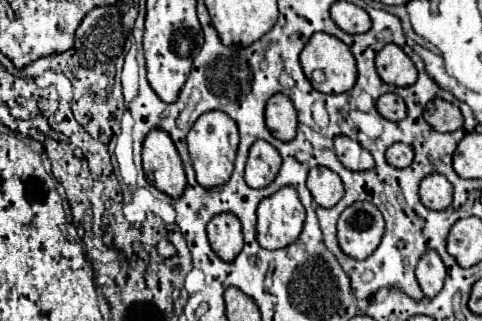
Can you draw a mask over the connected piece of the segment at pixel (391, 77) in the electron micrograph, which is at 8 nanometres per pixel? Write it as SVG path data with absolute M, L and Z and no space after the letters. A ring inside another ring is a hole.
M389 43L379 51L375 65L377 65L379 77L389 85L407 87L417 81L417 69L415 69L413 61L395 43Z

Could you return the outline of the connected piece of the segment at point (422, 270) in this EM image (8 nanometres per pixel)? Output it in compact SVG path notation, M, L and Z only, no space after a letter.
M429 249L417 263L417 281L425 293L425 297L435 297L435 293L439 293L439 289L443 289L443 281L447 275L447 269L439 257L437 251Z

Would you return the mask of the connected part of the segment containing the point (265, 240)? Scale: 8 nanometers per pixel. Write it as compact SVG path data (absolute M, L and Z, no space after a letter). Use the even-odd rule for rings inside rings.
M281 187L257 205L257 241L265 249L281 249L303 231L305 209L295 187Z

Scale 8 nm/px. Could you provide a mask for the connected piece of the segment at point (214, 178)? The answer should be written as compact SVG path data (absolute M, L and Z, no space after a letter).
M207 111L195 121L191 131L187 133L187 147L189 147L189 155L191 155L191 161L193 161L193 169L197 173L199 185L211 189L211 187L227 181L227 177L231 177L237 145L239 145L237 125L227 113Z

